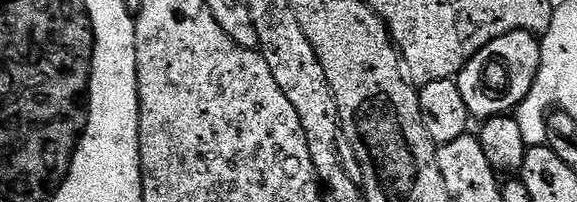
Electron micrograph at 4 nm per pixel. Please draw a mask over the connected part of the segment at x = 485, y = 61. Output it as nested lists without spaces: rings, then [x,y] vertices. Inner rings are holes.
[[[512,31],[503,37],[495,37],[455,76],[459,85],[459,97],[467,105],[474,120],[484,121],[496,115],[508,115],[531,93],[541,64],[541,41],[529,31]]]

